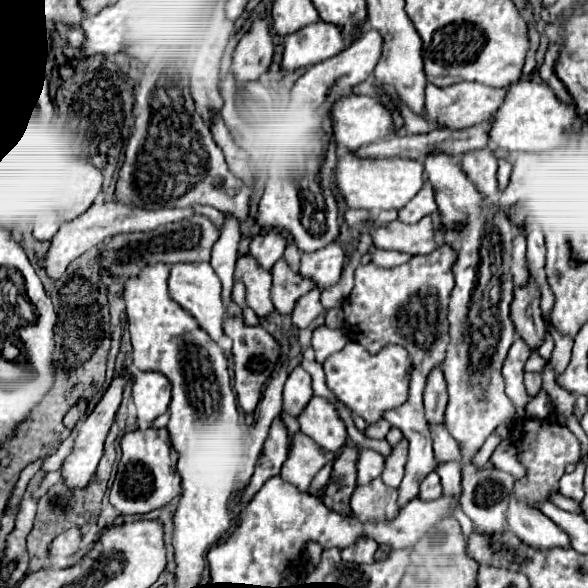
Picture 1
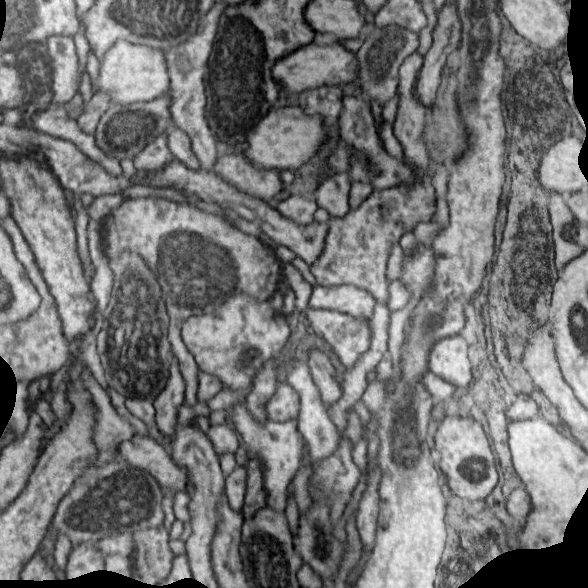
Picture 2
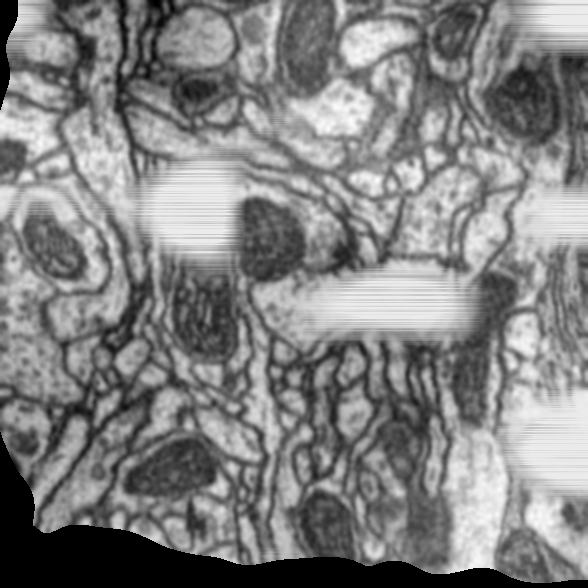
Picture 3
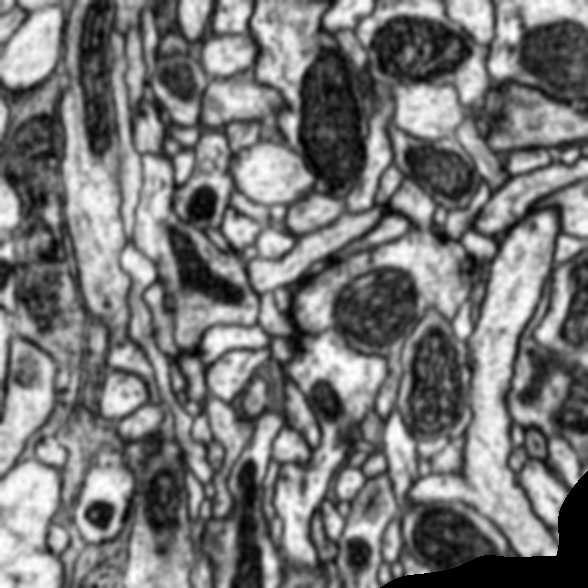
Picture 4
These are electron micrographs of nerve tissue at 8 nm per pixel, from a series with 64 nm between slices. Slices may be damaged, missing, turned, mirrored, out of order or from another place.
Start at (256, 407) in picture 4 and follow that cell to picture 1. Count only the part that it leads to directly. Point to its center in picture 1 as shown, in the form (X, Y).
(275, 452)

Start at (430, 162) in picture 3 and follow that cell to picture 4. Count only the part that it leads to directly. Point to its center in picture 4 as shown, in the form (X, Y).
(224, 245)

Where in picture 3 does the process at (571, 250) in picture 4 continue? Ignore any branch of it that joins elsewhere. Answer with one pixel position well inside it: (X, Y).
(61, 162)

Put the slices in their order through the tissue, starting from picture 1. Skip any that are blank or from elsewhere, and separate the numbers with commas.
1, 3, 2, 4

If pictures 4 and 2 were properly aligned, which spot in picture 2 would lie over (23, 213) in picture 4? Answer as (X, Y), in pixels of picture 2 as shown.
(547, 174)

